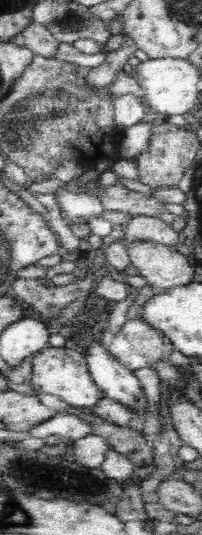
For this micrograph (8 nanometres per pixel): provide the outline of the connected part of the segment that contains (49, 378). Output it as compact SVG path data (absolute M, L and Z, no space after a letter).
M47 346L34 355L30 384L37 391L61 398L74 408L92 410L103 398L106 398L103 390L100 390L92 380L86 356L66 347Z

